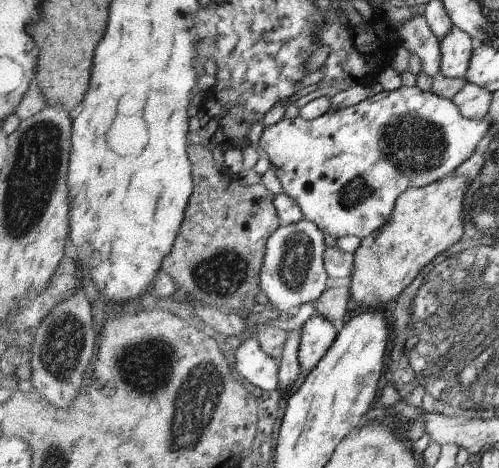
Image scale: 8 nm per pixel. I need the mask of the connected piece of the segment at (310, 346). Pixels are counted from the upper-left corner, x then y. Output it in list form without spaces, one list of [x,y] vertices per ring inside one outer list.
[[[316,313],[301,327],[299,362],[301,369],[311,370],[336,339],[339,330],[324,316]]]

